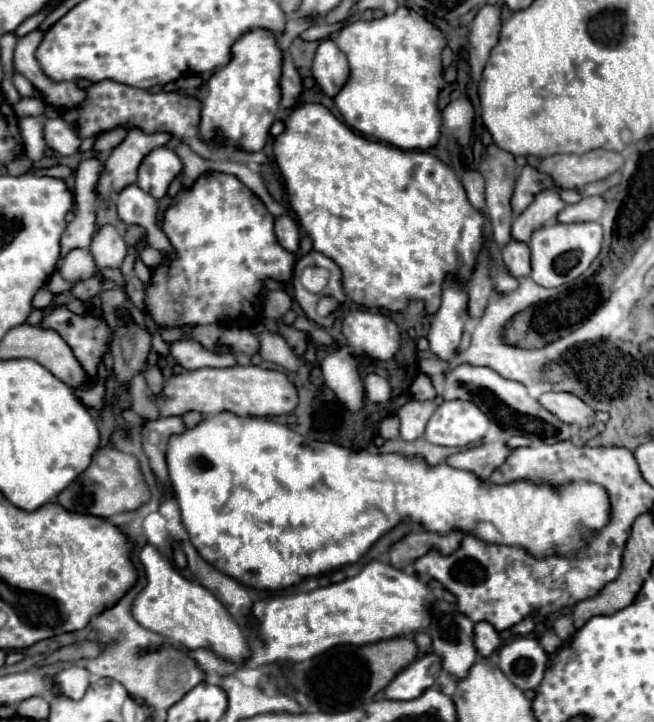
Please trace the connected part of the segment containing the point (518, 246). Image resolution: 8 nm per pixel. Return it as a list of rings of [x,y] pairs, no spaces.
[[[511,239],[511,243],[507,247],[503,247],[501,251],[503,255],[503,263],[505,263],[505,269],[521,279],[521,277],[527,277],[529,275],[529,267],[531,267],[531,259],[529,259],[529,247],[525,243],[517,243]]]

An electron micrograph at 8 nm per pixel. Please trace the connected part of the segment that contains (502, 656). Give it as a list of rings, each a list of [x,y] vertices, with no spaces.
[[[519,637],[499,649],[499,669],[519,689],[537,689],[547,667],[547,653],[535,637]]]

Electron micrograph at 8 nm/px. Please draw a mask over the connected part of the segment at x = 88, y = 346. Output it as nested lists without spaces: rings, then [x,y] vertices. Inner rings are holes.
[[[55,307],[51,315],[43,319],[43,323],[45,327],[53,327],[69,343],[75,357],[93,379],[89,383],[91,387],[97,377],[101,355],[111,341],[111,329],[107,327],[107,323],[101,319],[93,319],[89,313],[75,315],[65,307]]]

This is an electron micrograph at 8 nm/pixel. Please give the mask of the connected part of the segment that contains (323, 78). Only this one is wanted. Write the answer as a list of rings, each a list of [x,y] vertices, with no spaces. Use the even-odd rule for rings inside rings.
[[[329,37],[323,39],[317,47],[313,59],[313,77],[329,97],[333,97],[337,93],[337,87],[341,87],[341,83],[345,83],[345,79],[349,77],[347,59]]]

